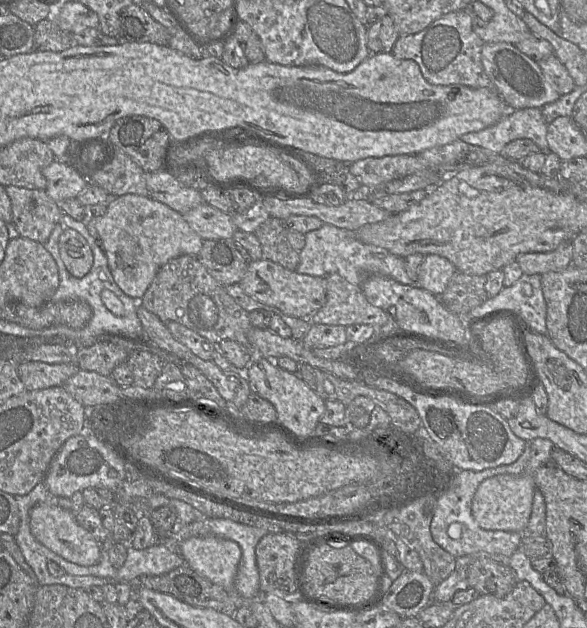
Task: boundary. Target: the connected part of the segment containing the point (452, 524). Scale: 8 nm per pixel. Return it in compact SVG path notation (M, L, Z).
M526 442L524 452L512 464L482 471L455 470L448 483L437 485L439 487L437 504L430 524L433 540L455 558L490 555L492 559L508 564L508 559L522 543L523 533L482 529L472 516L472 499L484 480L501 474L520 475L524 473L530 453L531 442Z

